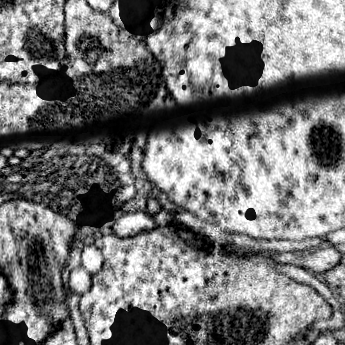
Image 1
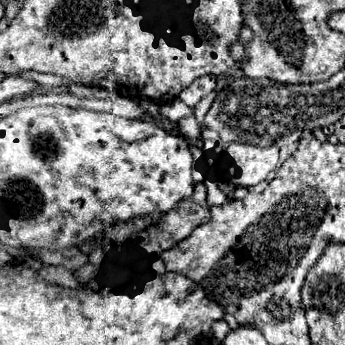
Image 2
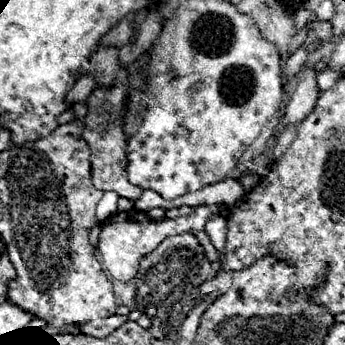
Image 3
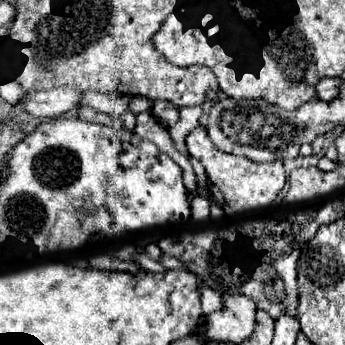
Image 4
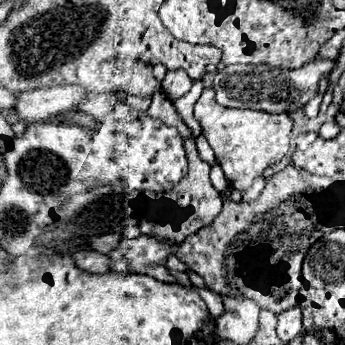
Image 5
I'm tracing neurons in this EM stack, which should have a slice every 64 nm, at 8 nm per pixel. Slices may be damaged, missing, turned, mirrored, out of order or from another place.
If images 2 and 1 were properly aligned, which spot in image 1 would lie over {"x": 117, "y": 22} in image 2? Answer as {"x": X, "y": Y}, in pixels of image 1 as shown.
{"x": 196, "y": 316}

